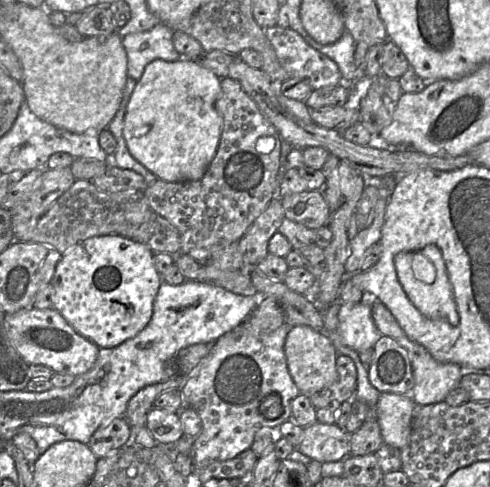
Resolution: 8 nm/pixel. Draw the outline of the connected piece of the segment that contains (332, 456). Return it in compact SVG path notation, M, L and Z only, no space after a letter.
M316 421L304 427L301 443L296 449L321 463L341 461L350 455L350 436L336 423Z

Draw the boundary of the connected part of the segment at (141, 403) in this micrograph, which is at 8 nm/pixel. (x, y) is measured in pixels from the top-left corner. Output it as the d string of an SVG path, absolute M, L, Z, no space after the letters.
M176 375L170 379L148 385L139 390L128 402L125 417L131 427L142 427L146 424L147 414L153 408L156 397L168 389L179 389L184 378Z

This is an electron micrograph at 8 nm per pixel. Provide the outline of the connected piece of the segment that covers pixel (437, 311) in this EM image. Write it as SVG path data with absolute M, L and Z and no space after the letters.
M430 244L424 247L422 252L436 269L435 281L428 285L415 278L412 269L413 253L411 252L400 252L395 257L395 268L398 280L409 300L420 313L430 319L446 319L452 326L457 326L459 324L459 314L457 312L452 286L441 251L437 246Z

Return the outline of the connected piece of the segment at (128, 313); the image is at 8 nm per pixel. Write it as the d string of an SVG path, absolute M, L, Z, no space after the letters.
M114 234L94 236L77 243L62 254L60 261L55 267L55 272L51 280L52 307L63 316L75 331L92 341L99 348L114 348L126 340L134 338L151 321L154 300L162 283L162 276L155 267L153 255L154 252L146 244Z

